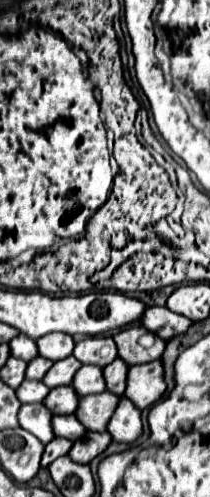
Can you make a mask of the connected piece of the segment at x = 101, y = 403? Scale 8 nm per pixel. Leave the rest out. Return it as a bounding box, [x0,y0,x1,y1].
[77,392,121,432]

